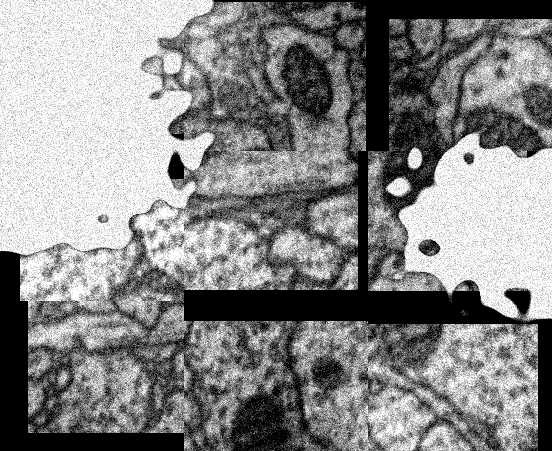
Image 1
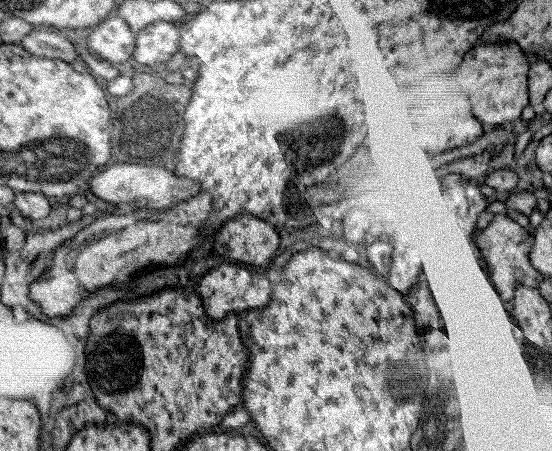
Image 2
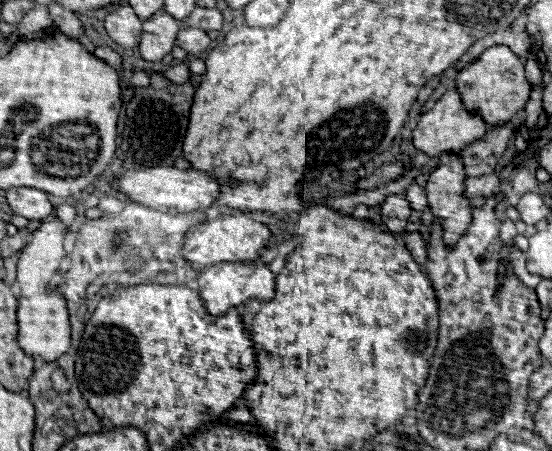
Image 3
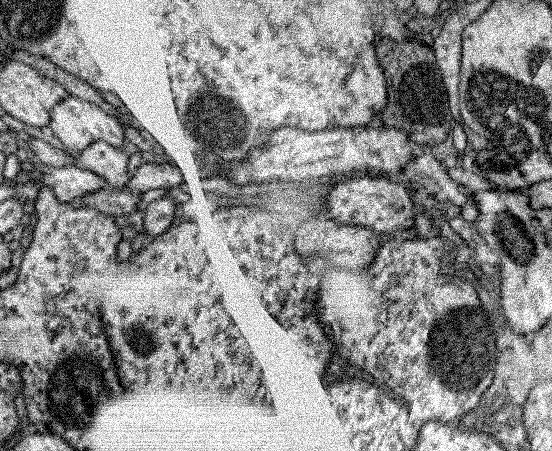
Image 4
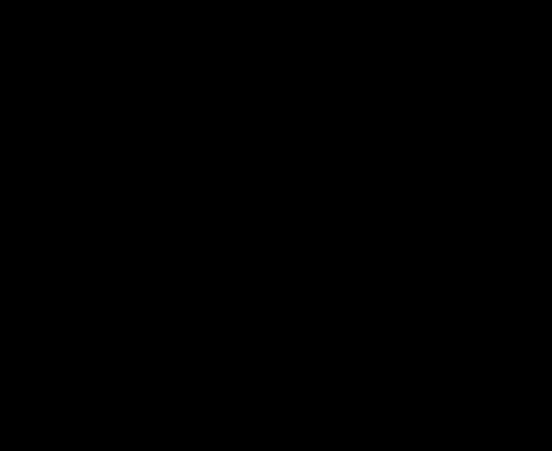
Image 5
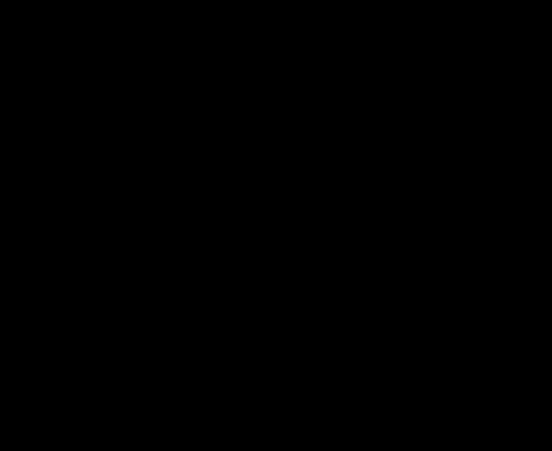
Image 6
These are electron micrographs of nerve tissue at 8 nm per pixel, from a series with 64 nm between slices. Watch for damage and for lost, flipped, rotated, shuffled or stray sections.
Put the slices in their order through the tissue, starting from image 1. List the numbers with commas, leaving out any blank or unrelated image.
1, 4, 3, 2

